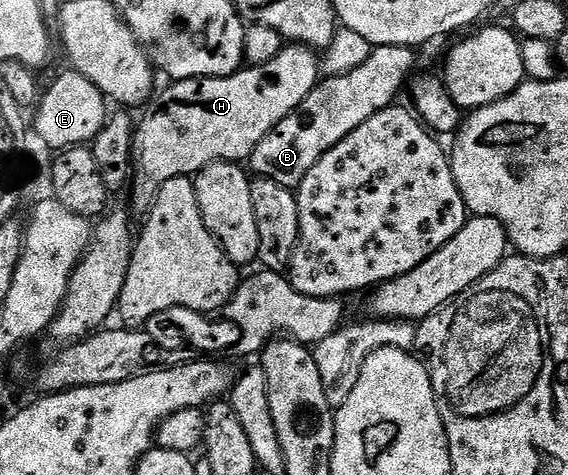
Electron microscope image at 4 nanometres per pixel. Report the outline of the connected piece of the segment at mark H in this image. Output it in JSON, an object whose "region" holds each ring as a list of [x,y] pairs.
{"region":[[[288,43],[265,66],[247,66],[231,76],[174,81],[172,88],[160,91],[150,101],[148,112],[135,129],[130,211],[136,217],[146,217],[161,194],[161,186],[173,178],[194,177],[211,164],[246,161],[265,134],[309,98],[320,79],[320,57],[302,44]]]}

